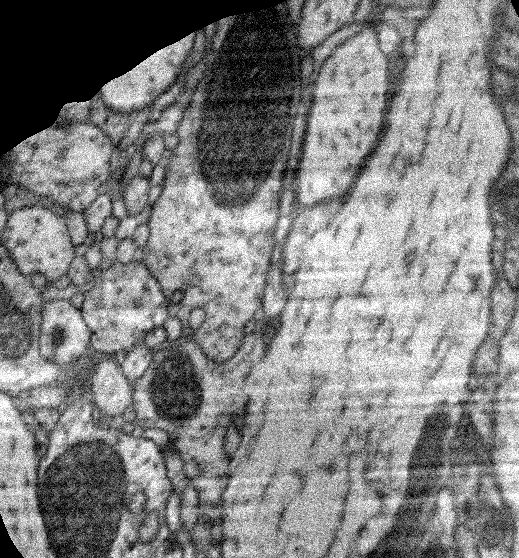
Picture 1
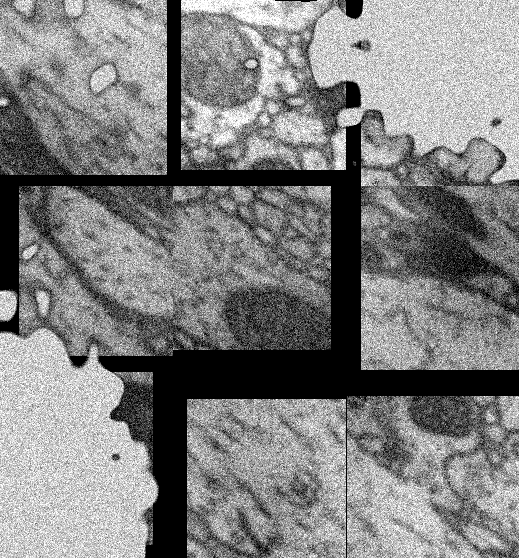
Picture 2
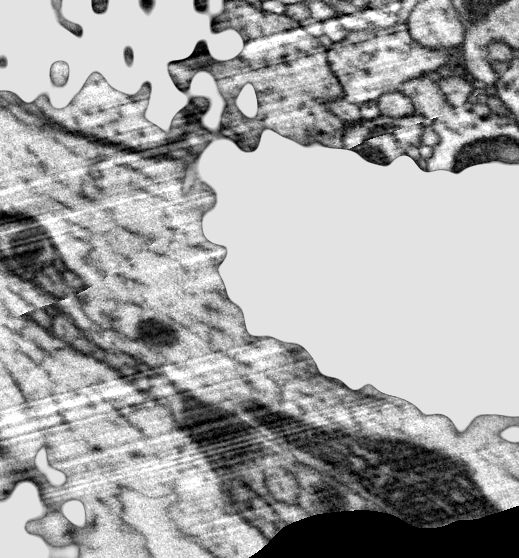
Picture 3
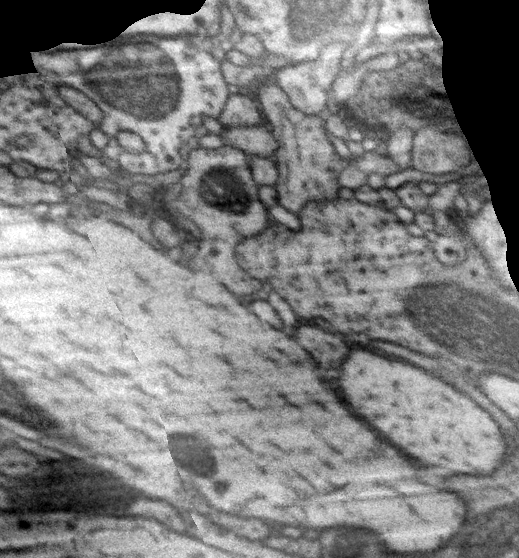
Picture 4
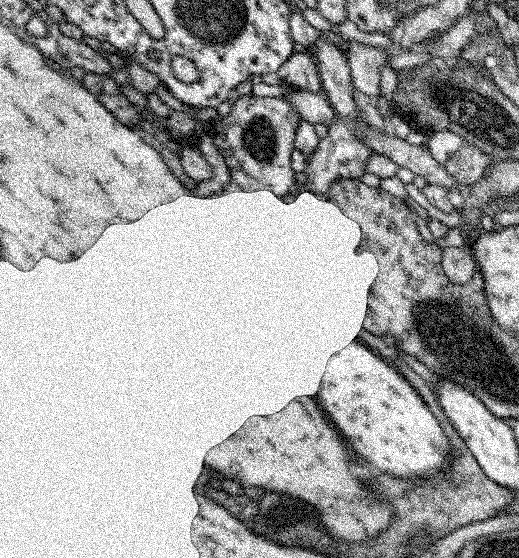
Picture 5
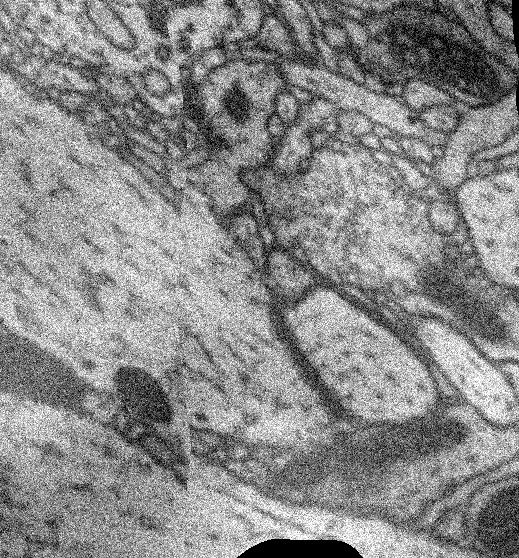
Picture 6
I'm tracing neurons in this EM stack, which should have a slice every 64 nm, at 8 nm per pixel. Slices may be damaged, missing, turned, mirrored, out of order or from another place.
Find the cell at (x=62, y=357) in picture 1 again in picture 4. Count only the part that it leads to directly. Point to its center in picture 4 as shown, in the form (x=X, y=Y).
(x=308, y=85)

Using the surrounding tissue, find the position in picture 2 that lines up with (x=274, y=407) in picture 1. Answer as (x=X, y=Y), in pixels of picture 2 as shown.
(x=382, y=495)

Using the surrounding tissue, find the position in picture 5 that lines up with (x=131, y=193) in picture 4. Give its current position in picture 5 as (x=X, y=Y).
(x=170, y=118)

